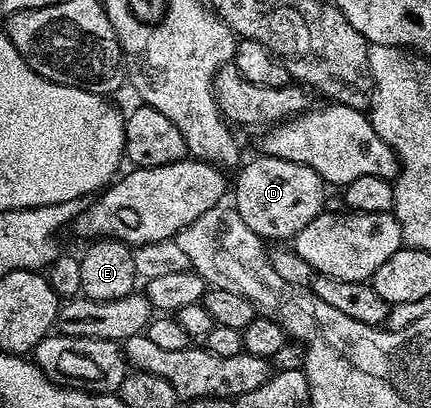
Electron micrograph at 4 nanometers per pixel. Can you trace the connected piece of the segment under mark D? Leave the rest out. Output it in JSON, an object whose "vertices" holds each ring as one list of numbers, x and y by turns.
{"vertices":[[268,155,260,156,254,161,246,160,236,170,237,186,234,189,232,186,231,201,243,223,247,223,255,235,269,243,288,242,326,208,327,183,303,163,291,163,291,159]]}

